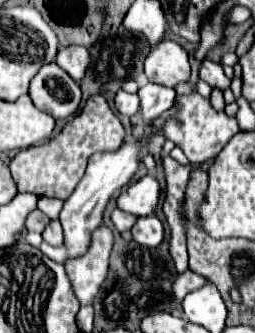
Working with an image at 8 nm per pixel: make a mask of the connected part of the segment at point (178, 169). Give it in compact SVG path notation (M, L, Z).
M167 140L162 151L163 170L165 170L165 180L167 180L163 214L167 218L167 224L169 224L169 214L181 214L181 198L183 198L183 192L185 192L185 186L187 186L187 180L189 180L189 172L193 168L207 170L211 166L211 162L213 162L213 160L209 160L207 164L187 164L187 166L181 166L170 156L170 152L174 147L175 144Z

